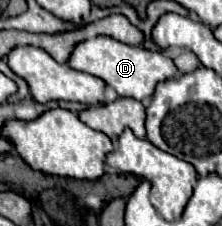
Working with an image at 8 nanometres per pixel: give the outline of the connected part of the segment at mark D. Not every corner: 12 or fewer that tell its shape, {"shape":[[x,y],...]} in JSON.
{"shape":[[111,37],[75,47],[69,65],[121,97],[149,101],[177,77],[171,57]]}

